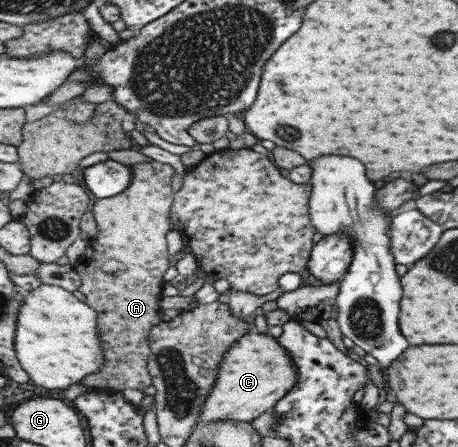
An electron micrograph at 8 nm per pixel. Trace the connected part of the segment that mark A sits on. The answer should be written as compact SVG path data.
M135 163L130 165L130 182L128 186L110 198L97 199L92 204L91 212L96 222L96 234L81 255L72 259L75 271L80 277L79 290L84 295L84 303L96 312L96 329L101 338L101 348L104 356L103 368L94 375L82 380L79 384L88 388L110 390L140 390L152 385L147 370L147 359L150 355L148 347L148 332L152 326L162 322L161 309L158 307L163 286L162 274L168 268L165 234L170 230L168 211L172 204L173 192L170 178L174 170L168 164Z

